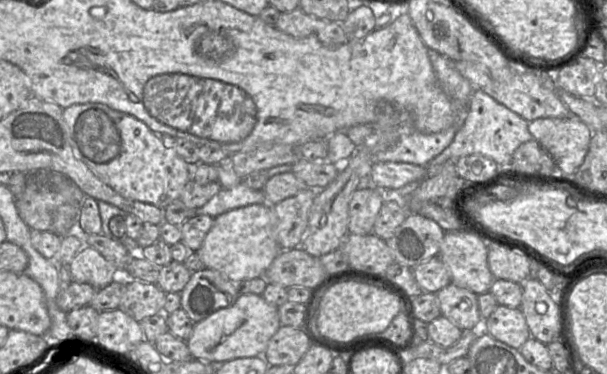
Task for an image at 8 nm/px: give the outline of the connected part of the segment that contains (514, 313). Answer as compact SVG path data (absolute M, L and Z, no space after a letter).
M499 304L495 311L486 320L483 320L480 330L518 350L531 338L520 308L509 308Z

